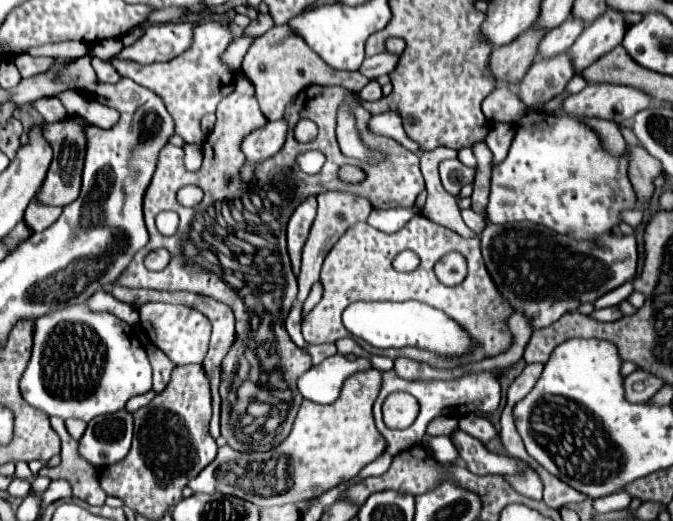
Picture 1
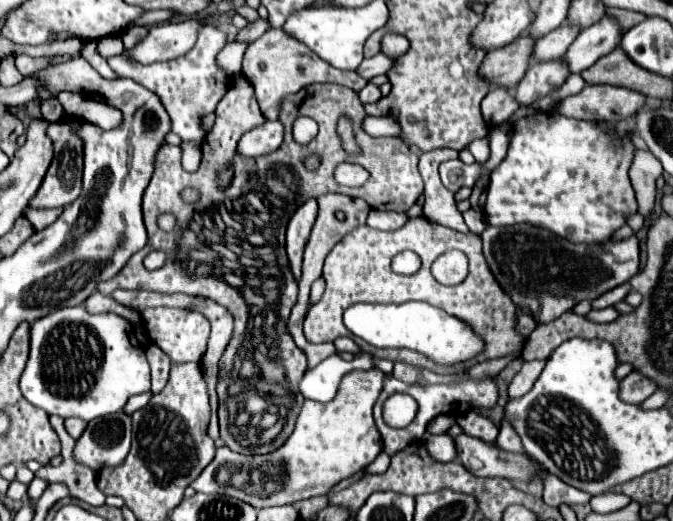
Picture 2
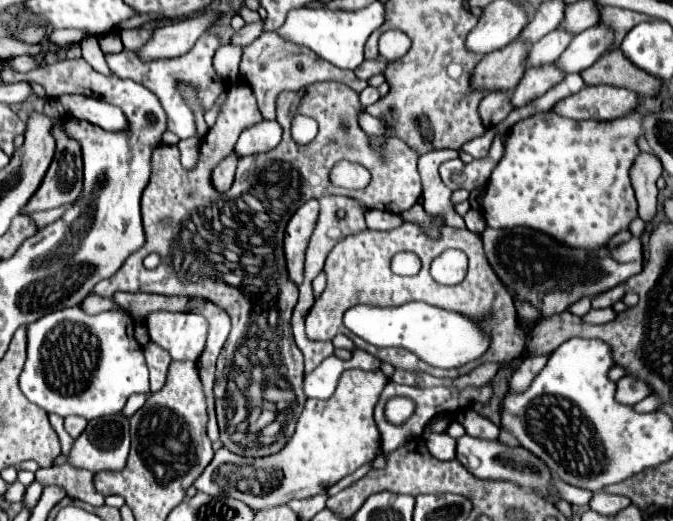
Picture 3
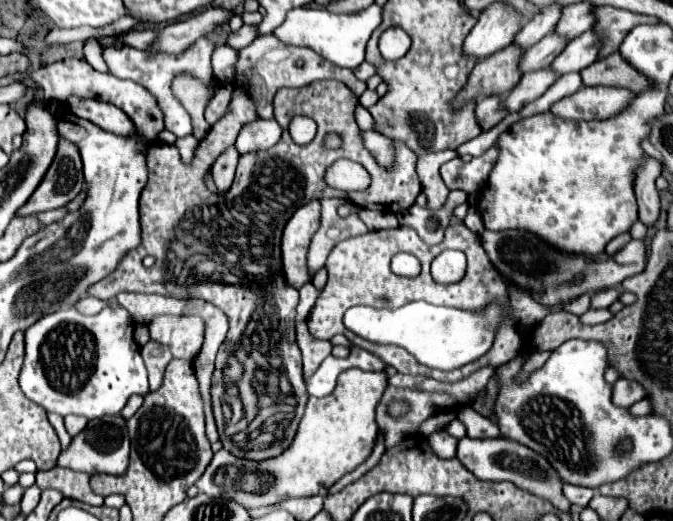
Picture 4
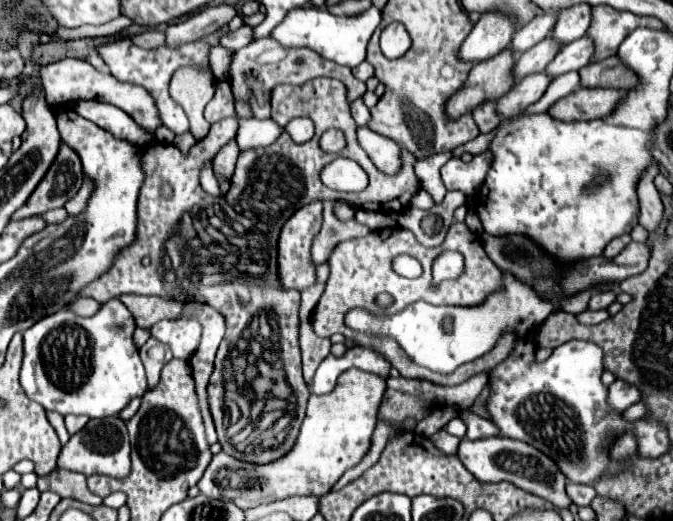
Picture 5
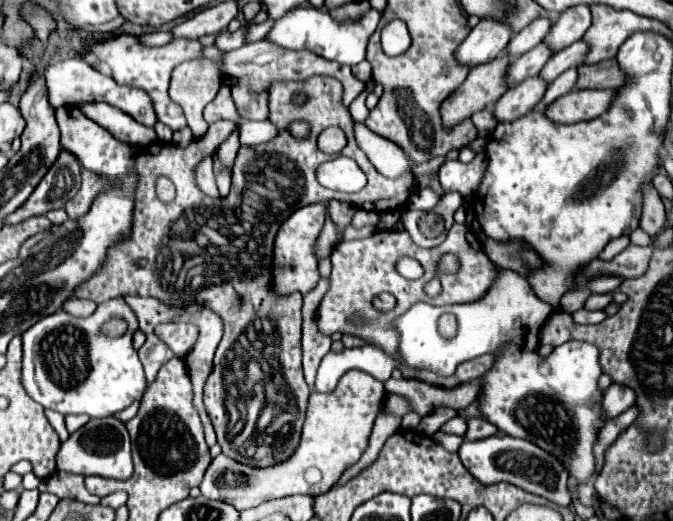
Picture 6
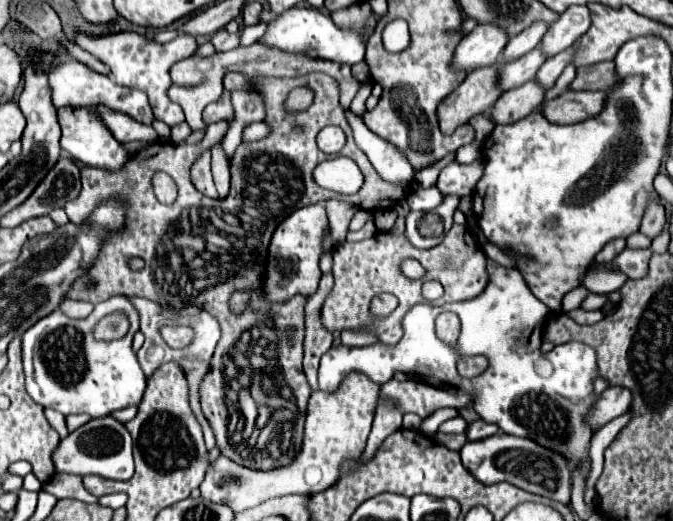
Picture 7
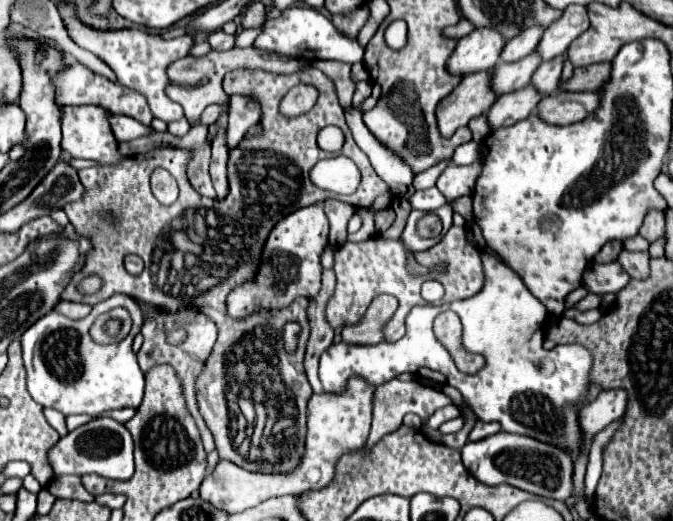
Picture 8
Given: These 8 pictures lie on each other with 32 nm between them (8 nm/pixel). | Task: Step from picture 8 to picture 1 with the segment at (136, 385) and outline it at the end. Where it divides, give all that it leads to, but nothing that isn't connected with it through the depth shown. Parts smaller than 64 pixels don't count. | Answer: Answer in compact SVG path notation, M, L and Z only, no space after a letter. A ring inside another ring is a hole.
M86 304L60 308L34 322L34 344L28 368L20 380L20 392L28 404L46 412L48 416L80 418L90 422L96 416L114 414L138 394L152 390L152 368L144 346L134 336L132 326L110 312L92 312Z

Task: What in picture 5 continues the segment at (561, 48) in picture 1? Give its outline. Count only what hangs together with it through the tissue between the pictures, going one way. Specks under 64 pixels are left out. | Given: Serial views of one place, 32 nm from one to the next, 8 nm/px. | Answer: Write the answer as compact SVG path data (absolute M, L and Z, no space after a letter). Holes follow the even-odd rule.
M544 38L540 44L530 48L528 52L520 54L514 62L514 68L512 68L516 82L528 74L542 72L544 66L548 64L548 60L552 60L552 56L556 56L556 50L560 50L560 46L556 42L552 42L552 38Z

